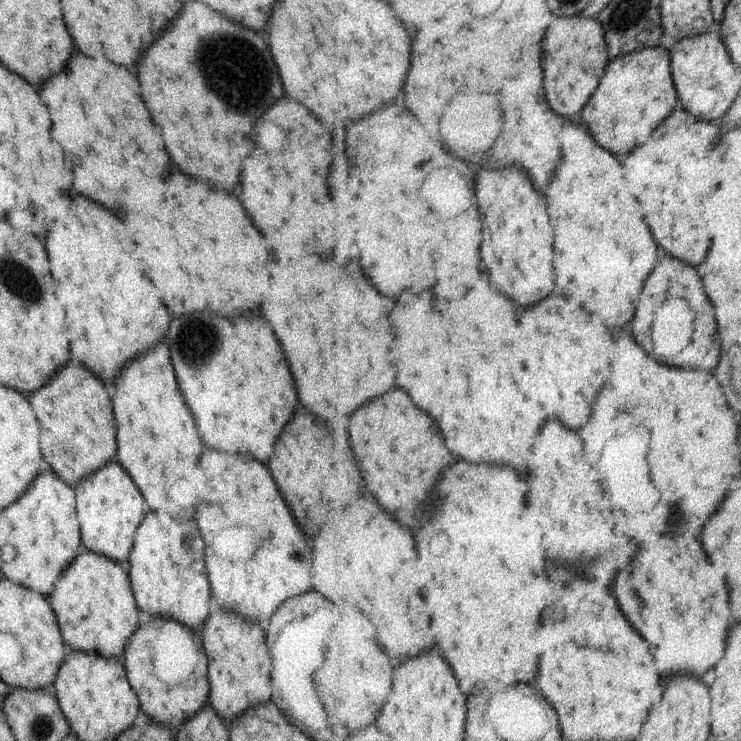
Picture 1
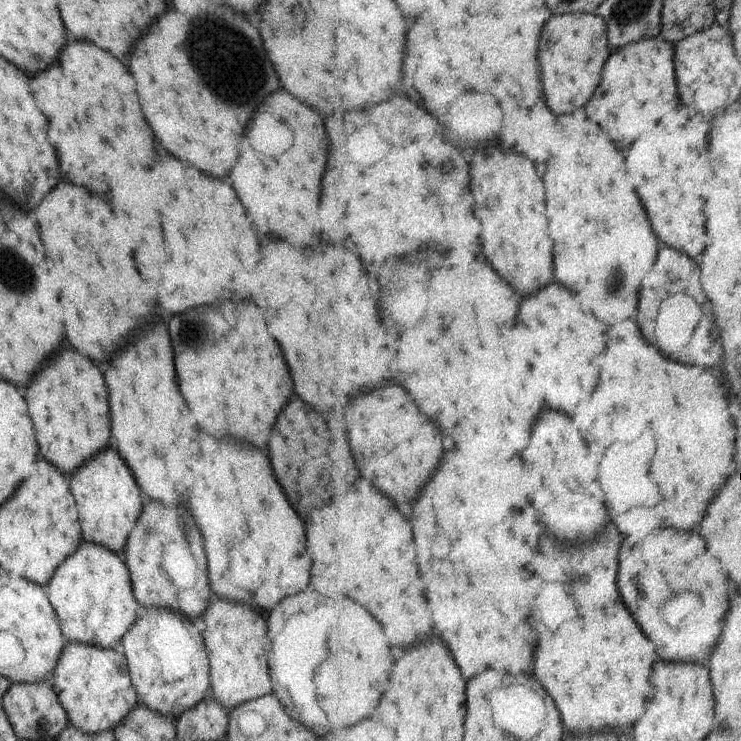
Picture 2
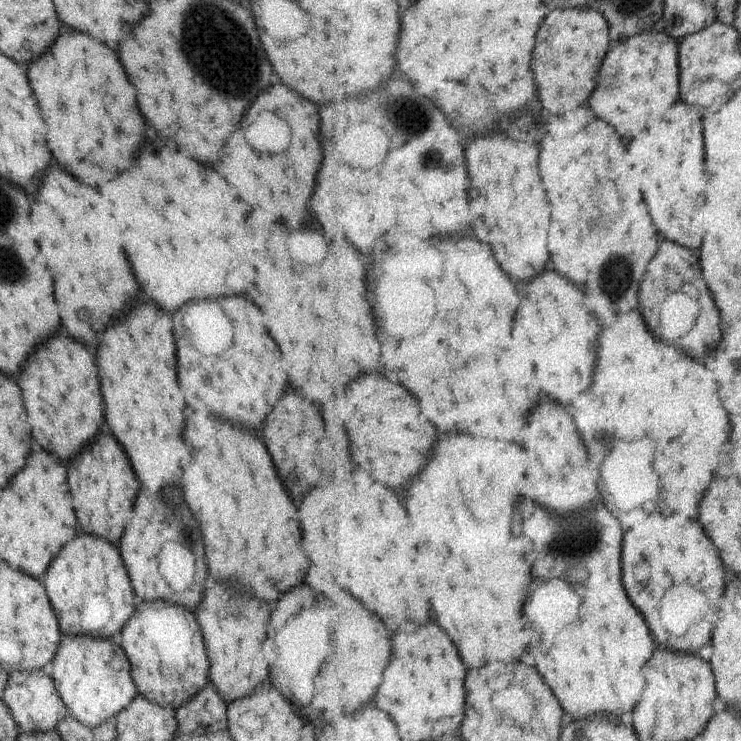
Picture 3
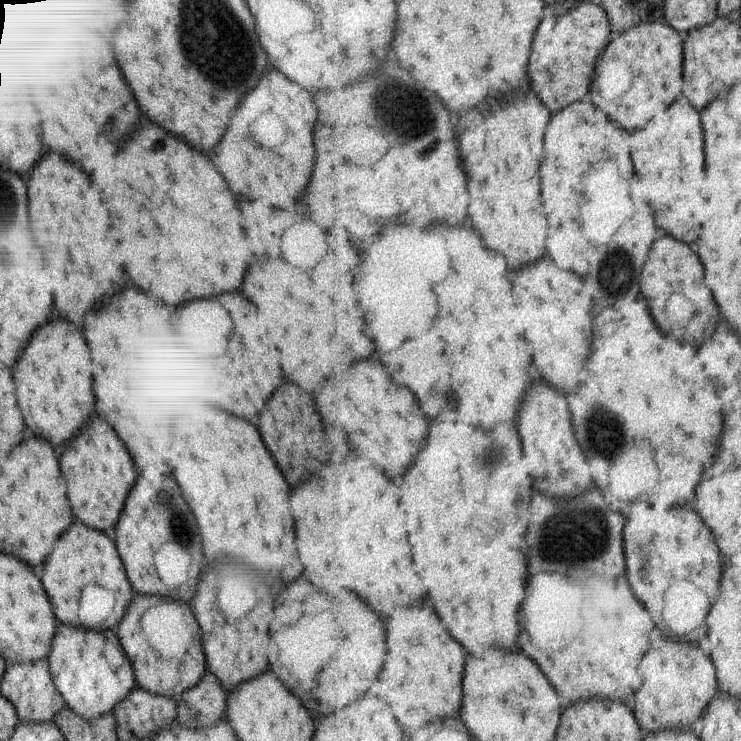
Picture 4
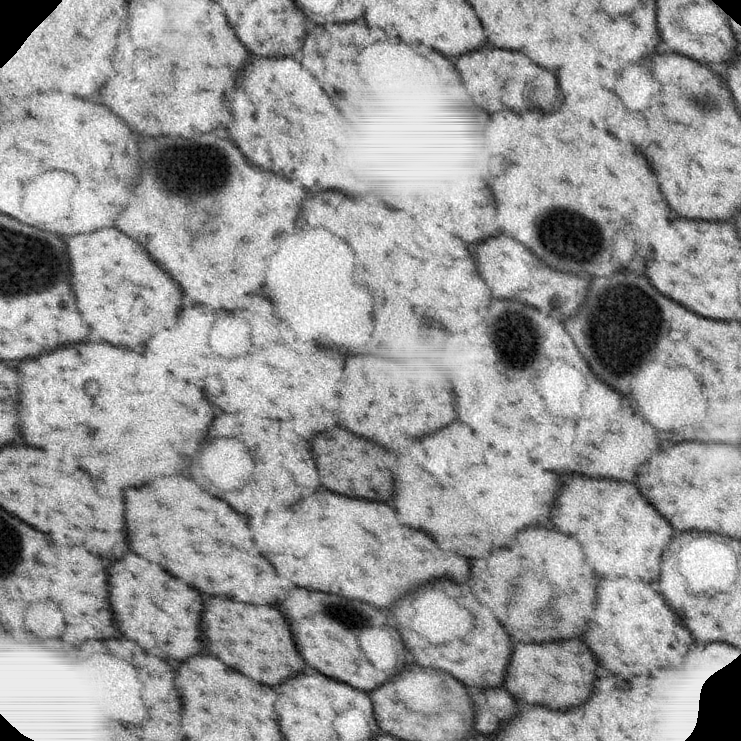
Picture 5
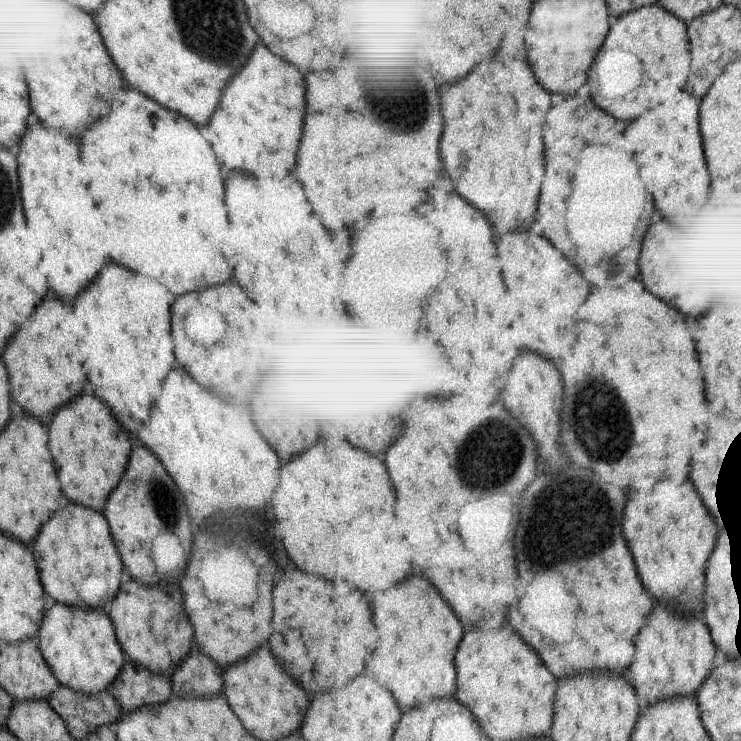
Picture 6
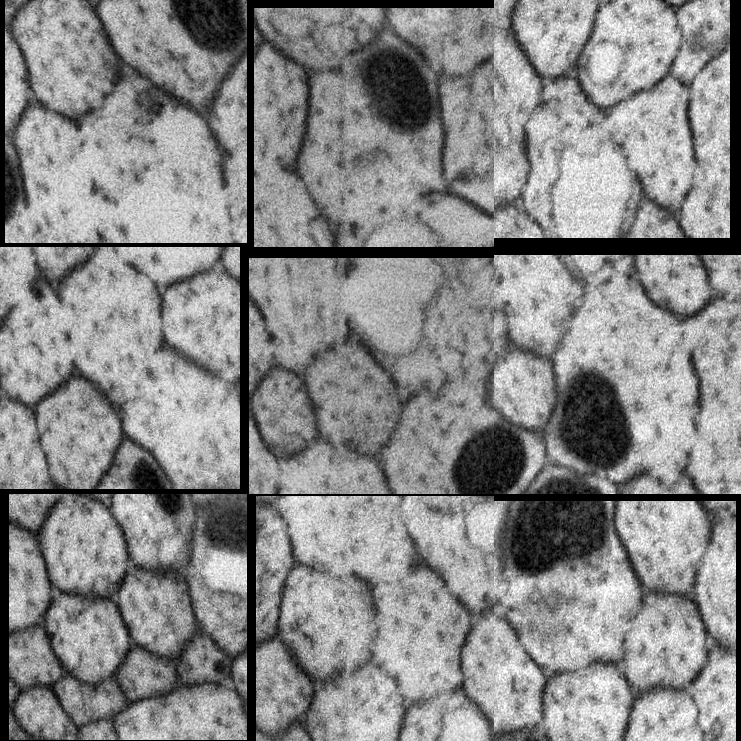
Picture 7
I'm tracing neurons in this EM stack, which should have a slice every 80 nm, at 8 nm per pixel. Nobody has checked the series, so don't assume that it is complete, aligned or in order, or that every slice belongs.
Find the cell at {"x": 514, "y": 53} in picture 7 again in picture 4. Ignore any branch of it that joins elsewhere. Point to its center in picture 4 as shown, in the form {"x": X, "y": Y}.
{"x": 502, "y": 157}

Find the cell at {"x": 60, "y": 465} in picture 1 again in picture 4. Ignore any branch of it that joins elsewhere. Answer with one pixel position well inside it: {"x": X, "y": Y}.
{"x": 53, "y": 385}

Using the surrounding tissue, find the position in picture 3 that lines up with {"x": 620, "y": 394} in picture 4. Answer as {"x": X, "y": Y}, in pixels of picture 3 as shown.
{"x": 620, "y": 394}

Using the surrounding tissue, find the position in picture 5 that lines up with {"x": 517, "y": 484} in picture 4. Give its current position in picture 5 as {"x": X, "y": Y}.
{"x": 553, "y": 338}

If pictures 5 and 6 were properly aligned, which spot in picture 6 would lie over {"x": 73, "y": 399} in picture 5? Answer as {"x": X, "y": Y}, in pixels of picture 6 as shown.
{"x": 150, "y": 169}

